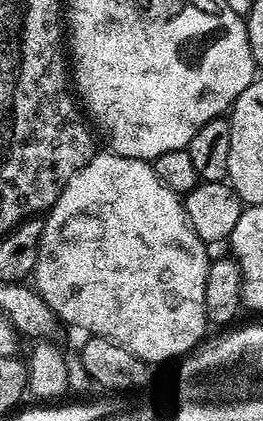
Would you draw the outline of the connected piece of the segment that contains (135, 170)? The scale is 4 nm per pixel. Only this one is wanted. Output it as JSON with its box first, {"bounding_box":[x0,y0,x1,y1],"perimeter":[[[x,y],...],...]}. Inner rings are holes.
{"bounding_box":[32,151,211,363],"perimeter":[[[113,151],[95,152],[87,165],[80,167],[72,179],[60,191],[56,203],[45,214],[42,221],[42,236],[38,243],[38,258],[32,272],[32,285],[48,305],[59,322],[67,321],[78,329],[83,329],[83,334],[103,337],[136,355],[141,361],[153,363],[153,361],[170,361],[182,359],[188,353],[198,348],[207,336],[206,328],[206,304],[204,303],[204,283],[208,279],[210,270],[211,254],[206,254],[207,242],[201,241],[192,227],[192,223],[186,214],[183,198],[172,192],[160,179],[156,179],[156,171],[149,161],[141,161],[135,157],[125,157]]]}

